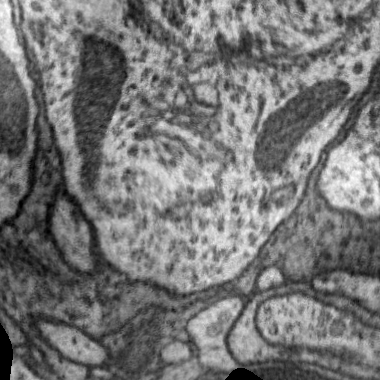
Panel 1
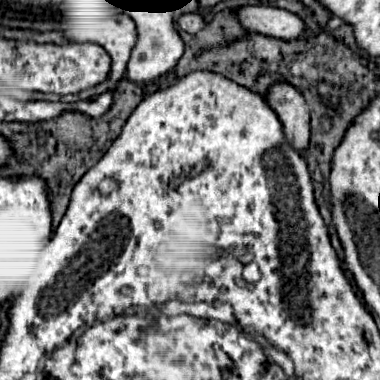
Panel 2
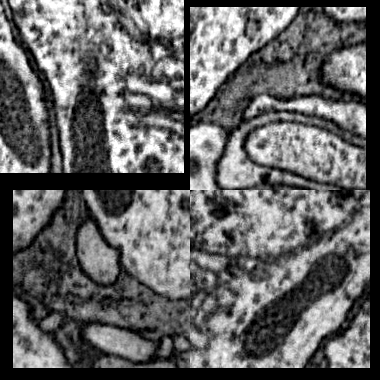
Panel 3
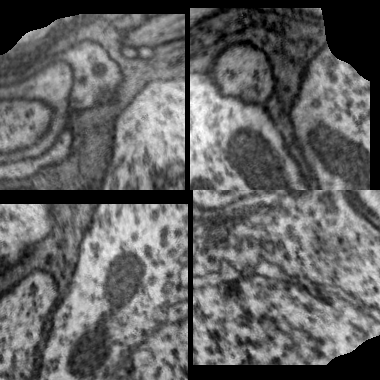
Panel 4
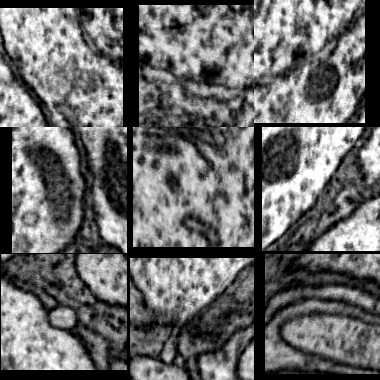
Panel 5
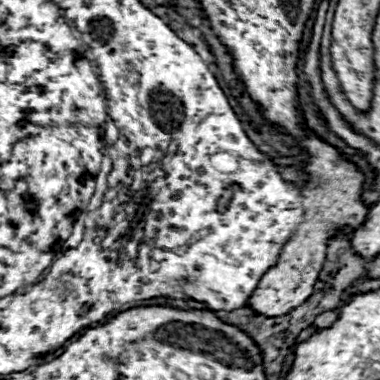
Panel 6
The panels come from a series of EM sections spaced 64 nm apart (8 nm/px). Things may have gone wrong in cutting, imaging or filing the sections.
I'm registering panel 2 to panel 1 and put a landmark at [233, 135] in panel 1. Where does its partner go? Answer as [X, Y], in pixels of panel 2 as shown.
[154, 249]

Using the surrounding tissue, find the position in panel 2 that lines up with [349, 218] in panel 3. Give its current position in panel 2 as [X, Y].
[40, 359]

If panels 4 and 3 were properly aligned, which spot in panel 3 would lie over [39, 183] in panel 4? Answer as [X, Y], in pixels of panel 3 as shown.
[296, 91]

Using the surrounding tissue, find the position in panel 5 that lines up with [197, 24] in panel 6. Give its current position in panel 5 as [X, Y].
[357, 178]

